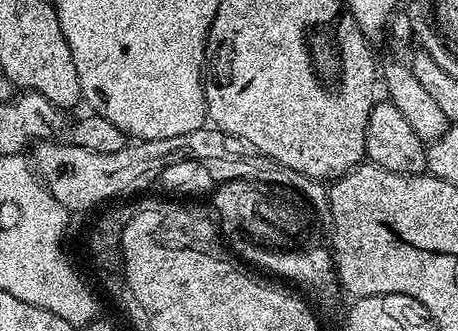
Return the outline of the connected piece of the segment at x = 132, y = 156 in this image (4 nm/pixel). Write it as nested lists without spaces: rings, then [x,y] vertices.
[[[48,139],[38,142],[37,148],[43,157],[33,161],[33,168],[40,181],[68,211],[83,211],[119,194],[127,195],[143,191],[148,181],[154,182],[162,171],[164,162],[159,161],[160,142],[140,140],[128,143],[121,151],[98,153],[86,147],[70,143],[58,145],[58,140]]]

